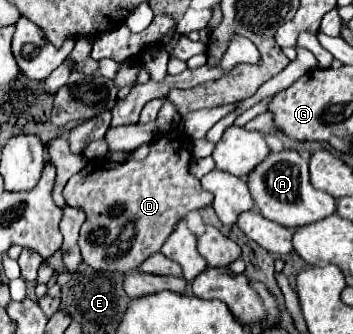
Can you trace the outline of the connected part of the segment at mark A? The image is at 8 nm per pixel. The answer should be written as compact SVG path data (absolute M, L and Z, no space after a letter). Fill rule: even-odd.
M294 149L270 151L266 159L248 173L246 185L254 199L254 207L266 219L282 223L286 227L302 227L304 223L318 221L324 215L332 215L336 211L336 199L326 191L312 187L308 175L308 161L302 159Z

